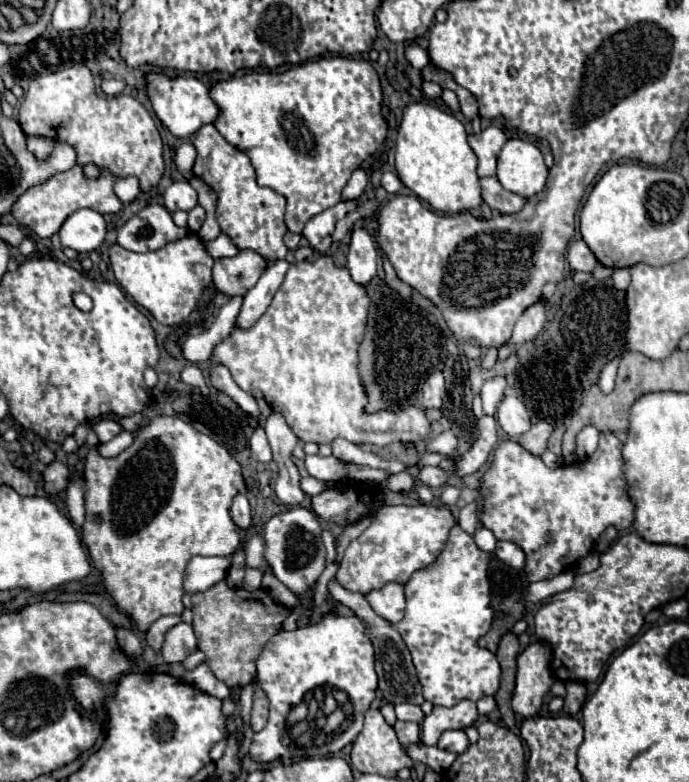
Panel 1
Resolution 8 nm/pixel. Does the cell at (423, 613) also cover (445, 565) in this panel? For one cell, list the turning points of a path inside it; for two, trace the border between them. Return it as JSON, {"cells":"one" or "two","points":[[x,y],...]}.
{"cells":"one","points":[[439,611]]}

